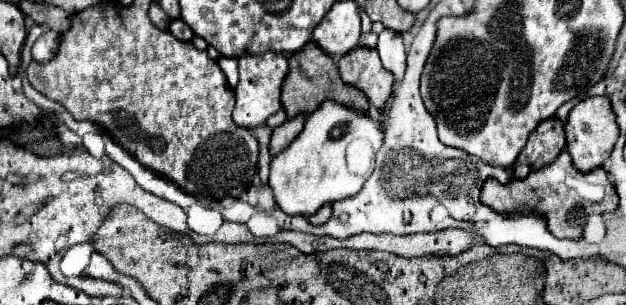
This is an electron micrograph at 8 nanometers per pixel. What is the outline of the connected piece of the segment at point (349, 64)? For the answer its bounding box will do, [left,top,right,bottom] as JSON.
[339,47,393,107]

